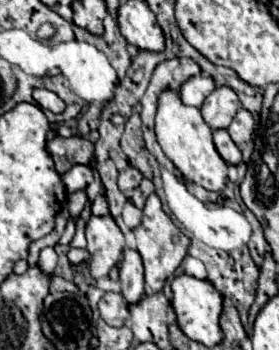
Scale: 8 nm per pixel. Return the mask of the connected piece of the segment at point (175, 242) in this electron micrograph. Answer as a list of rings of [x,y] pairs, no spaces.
[[[156,194],[148,196],[146,206],[142,210],[142,222],[140,222],[138,228],[134,228],[134,234],[136,234],[136,250],[138,250],[138,254],[142,258],[142,264],[144,264],[146,294],[162,292],[162,288],[166,284],[166,278],[170,278],[176,272],[176,268],[180,266],[180,262],[188,254],[190,240],[166,216],[166,212],[162,210],[162,204],[160,204],[160,198]]]

